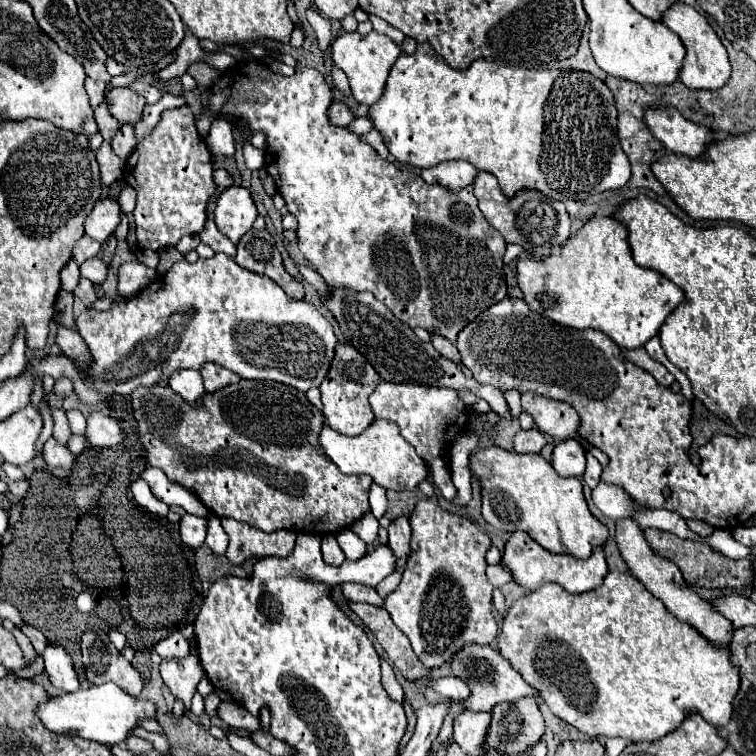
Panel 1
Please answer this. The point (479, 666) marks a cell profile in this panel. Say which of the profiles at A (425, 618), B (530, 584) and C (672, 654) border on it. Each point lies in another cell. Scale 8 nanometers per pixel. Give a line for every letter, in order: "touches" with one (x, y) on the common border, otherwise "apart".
A: touches (465, 645)
B: apart
C: touches (519, 673)

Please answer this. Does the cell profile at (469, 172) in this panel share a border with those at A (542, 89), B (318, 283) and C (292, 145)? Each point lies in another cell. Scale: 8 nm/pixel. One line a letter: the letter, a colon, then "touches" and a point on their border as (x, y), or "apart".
A: touches (453, 159)
B: apart
C: touches (443, 186)

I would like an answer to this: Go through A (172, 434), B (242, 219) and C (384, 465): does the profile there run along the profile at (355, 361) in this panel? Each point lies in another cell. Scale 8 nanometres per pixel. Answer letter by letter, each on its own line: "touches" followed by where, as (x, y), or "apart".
A: touches (323, 416)
B: apart
C: touches (348, 434)

